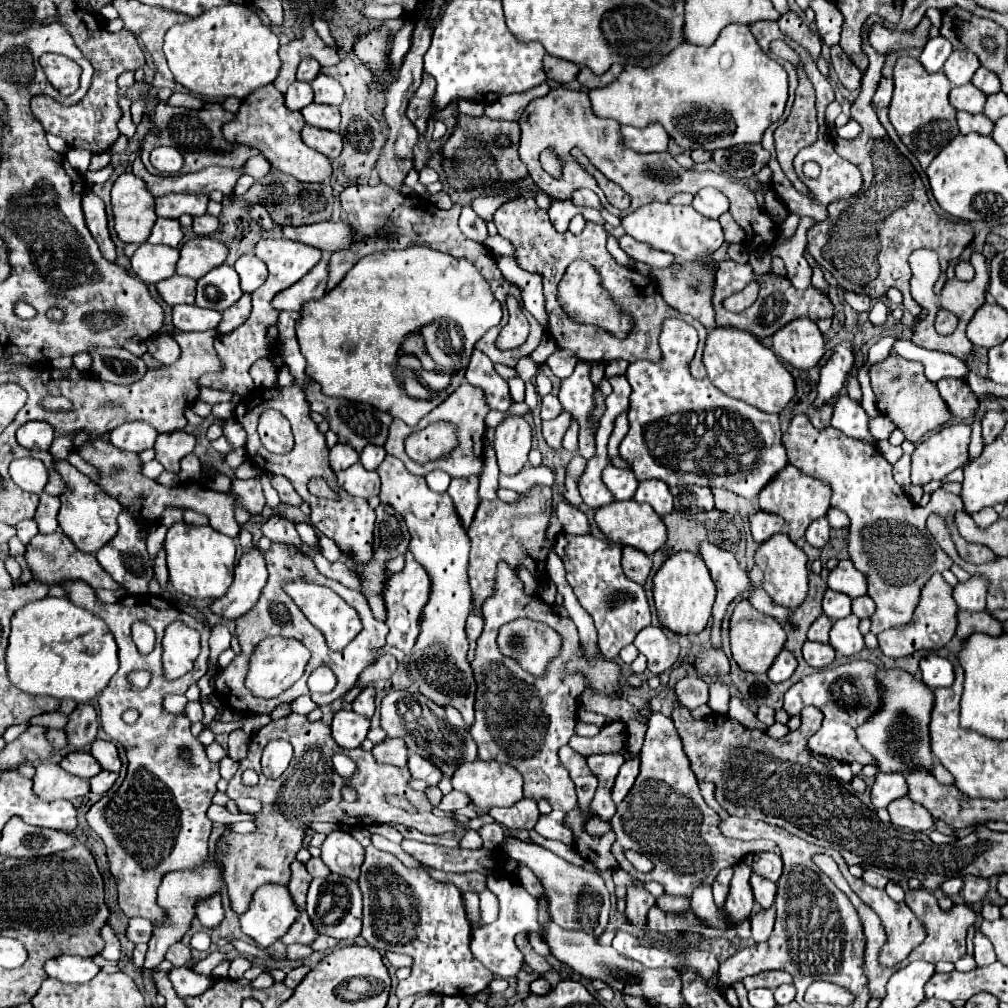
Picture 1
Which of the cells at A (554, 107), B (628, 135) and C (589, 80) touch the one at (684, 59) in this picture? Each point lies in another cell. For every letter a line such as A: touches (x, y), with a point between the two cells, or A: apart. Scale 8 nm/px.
A: touches (600, 115)
B: touches (649, 123)
C: touches (599, 86)

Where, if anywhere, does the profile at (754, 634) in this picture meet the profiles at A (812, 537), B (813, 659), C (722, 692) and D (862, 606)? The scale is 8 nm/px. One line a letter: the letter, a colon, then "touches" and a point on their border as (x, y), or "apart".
A: apart
B: apart
C: apart
D: apart

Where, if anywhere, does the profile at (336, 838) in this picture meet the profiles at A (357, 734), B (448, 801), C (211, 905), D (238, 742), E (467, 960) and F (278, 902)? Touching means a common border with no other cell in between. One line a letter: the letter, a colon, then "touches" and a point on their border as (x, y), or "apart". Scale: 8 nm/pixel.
A: apart
B: apart
C: apart
D: apart
E: touches (361, 864)
F: apart

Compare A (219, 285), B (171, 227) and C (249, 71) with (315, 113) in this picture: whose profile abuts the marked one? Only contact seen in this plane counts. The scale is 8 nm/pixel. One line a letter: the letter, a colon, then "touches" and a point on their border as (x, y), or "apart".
A: apart
B: apart
C: apart

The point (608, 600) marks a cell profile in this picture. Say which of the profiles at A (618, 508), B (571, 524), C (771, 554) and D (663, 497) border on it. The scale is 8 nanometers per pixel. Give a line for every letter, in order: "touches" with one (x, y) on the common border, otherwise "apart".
A: touches (616, 542)
B: touches (576, 534)
C: apart
D: apart

